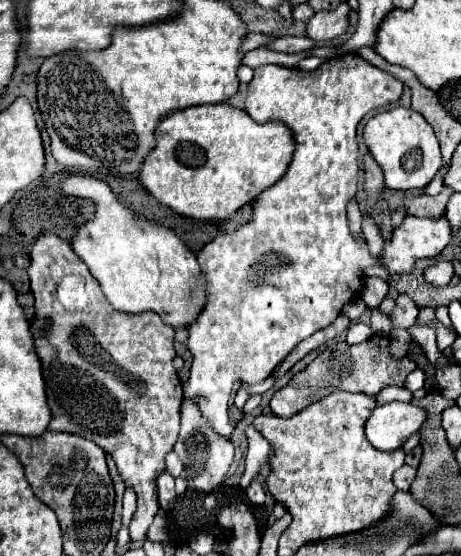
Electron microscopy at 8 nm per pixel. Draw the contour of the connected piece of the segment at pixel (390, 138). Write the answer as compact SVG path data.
M395 107L391 111L377 113L371 117L363 129L363 139L373 155L373 159L381 165L385 187L391 191L407 191L407 189L421 189L427 187L429 181L435 177L441 161L439 141L433 133L433 127L425 121L423 115L419 115L413 109Z

